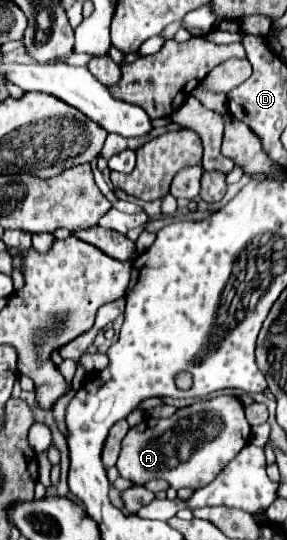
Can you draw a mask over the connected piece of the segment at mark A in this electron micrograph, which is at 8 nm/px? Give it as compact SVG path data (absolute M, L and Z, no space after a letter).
M220 395L208 401L198 401L178 409L168 419L144 419L132 427L118 457L120 477L134 485L144 485L150 479L164 479L172 489L200 489L212 483L220 471L232 461L250 439L250 423L244 417L244 405L234 395Z

